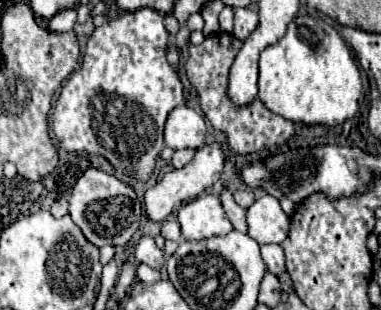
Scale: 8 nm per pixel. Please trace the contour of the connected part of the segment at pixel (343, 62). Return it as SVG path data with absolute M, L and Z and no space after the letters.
M296 17L286 35L262 51L258 99L272 113L294 123L306 125L338 125L354 117L363 95L360 71L346 41L334 27L312 17Z

